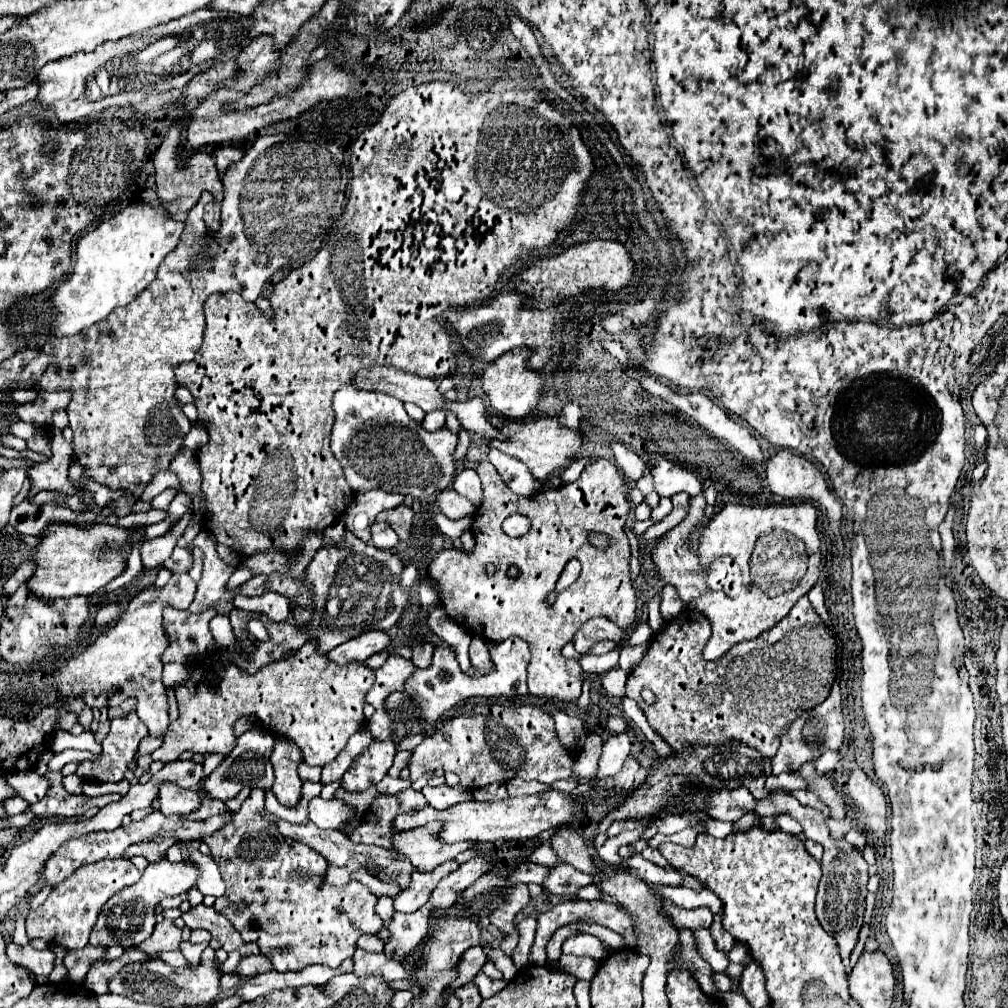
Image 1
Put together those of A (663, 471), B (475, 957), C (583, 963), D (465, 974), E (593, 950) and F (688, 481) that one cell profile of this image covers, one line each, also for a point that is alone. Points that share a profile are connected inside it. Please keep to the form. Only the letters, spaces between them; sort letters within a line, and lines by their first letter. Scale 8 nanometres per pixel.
A F
B D
C
E

